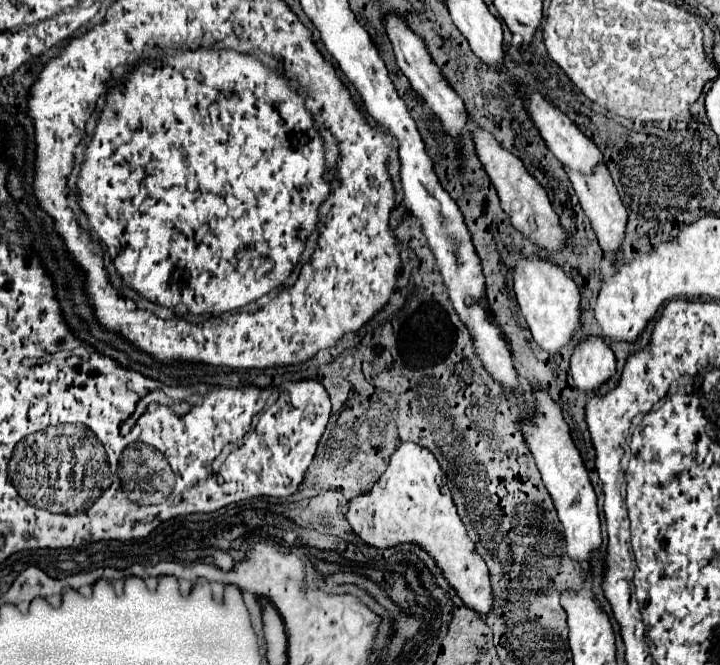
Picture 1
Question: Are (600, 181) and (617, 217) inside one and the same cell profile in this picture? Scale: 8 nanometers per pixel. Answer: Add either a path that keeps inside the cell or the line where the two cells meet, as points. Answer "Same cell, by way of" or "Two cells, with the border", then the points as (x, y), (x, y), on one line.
Same cell, by way of (614, 216)

